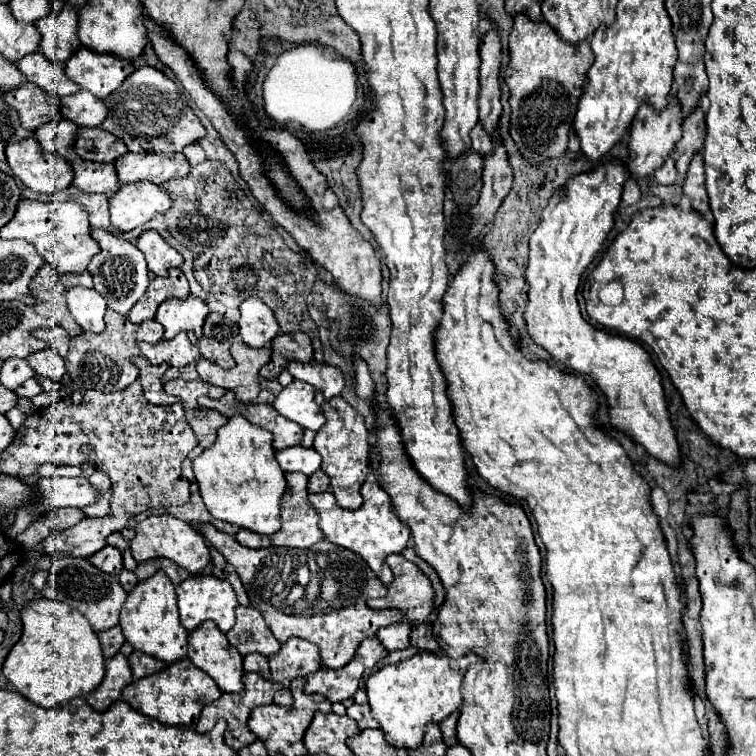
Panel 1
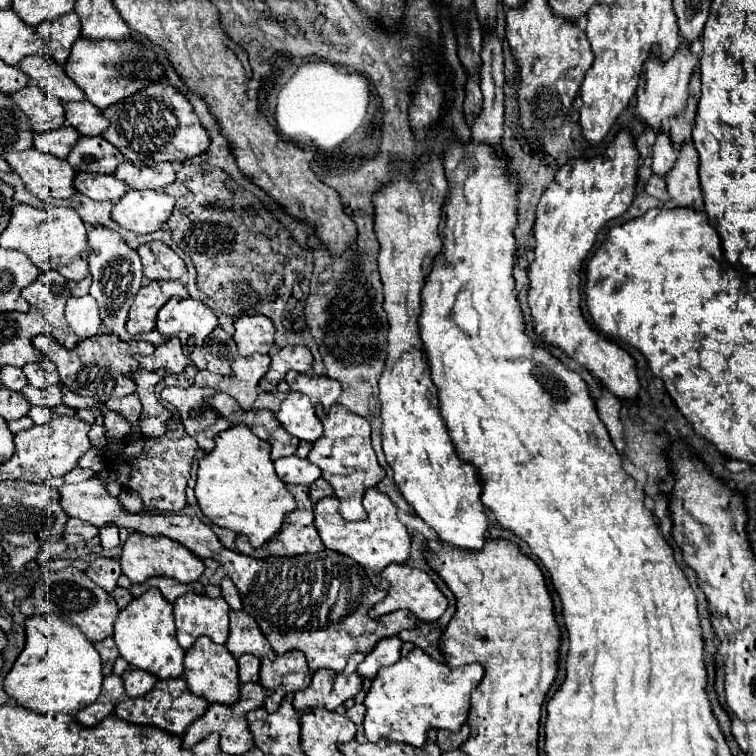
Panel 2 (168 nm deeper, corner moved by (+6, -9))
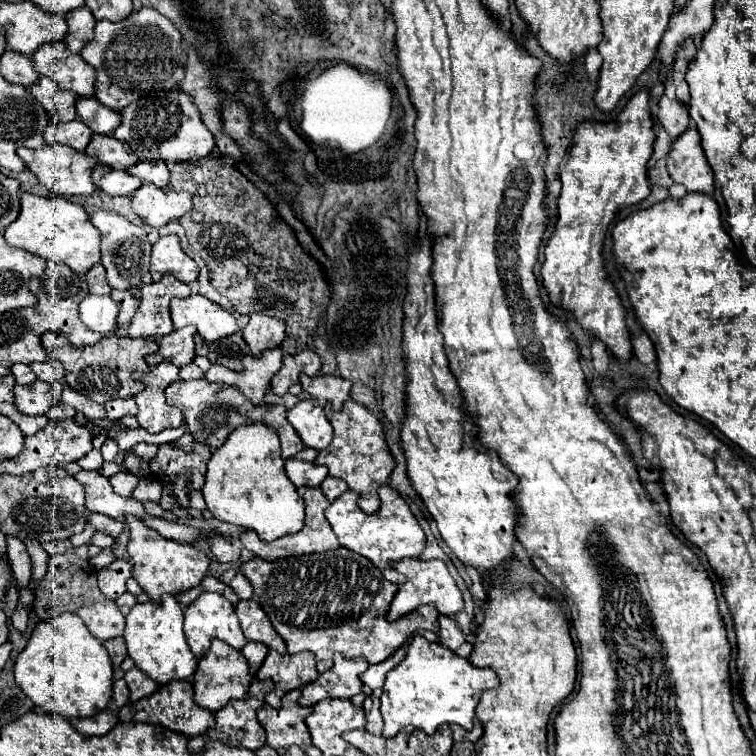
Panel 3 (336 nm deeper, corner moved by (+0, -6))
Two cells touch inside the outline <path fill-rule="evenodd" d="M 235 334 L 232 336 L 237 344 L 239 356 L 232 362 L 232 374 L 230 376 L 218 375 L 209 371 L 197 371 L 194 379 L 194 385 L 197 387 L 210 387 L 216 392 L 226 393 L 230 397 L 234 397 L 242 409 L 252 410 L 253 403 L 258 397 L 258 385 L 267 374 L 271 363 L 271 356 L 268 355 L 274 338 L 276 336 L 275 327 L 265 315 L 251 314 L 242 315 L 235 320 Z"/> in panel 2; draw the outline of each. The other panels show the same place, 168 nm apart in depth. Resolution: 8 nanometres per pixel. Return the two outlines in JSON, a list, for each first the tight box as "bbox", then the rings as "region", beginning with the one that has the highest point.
[{"bbox":[235,315,276,357],"region":[[[242,315],[235,320],[235,334],[239,356],[252,357],[253,354],[268,354],[276,336],[275,327],[265,315]]]},{"bbox":[194,354,271,410],"region":[[[253,354],[252,357],[237,356],[232,362],[230,376],[218,375],[209,371],[197,371],[194,385],[210,387],[216,392],[226,393],[234,397],[242,409],[252,410],[258,397],[258,385],[267,374],[271,363],[268,354]]]}]

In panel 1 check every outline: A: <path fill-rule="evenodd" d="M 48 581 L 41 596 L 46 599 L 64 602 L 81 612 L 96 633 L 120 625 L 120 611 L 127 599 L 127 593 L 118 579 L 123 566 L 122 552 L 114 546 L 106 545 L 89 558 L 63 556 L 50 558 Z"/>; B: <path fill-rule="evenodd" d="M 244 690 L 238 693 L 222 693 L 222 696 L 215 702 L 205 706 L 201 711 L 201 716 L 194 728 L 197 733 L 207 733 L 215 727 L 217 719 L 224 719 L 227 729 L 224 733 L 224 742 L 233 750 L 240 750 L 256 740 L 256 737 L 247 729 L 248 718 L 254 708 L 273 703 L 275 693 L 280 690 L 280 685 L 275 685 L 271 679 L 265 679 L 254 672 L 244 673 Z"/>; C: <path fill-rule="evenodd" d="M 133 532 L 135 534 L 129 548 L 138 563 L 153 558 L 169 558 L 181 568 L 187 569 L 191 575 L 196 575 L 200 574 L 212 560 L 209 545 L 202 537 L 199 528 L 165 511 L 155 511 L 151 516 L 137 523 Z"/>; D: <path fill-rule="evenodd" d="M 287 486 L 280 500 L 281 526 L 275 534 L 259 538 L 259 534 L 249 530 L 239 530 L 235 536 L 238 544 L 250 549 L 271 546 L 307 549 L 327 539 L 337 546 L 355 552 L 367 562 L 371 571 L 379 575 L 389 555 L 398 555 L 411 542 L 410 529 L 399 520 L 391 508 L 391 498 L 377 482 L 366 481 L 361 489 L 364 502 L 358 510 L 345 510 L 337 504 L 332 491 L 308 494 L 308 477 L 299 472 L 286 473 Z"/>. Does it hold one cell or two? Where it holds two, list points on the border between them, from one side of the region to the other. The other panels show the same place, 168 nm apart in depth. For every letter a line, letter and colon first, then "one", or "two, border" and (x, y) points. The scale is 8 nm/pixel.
A: two, border (85, 559), (95, 567), (109, 574), (117, 575)
B: one
C: one
D: two, border (308, 494), (307, 499), (318, 516), (317, 525), (325, 538)

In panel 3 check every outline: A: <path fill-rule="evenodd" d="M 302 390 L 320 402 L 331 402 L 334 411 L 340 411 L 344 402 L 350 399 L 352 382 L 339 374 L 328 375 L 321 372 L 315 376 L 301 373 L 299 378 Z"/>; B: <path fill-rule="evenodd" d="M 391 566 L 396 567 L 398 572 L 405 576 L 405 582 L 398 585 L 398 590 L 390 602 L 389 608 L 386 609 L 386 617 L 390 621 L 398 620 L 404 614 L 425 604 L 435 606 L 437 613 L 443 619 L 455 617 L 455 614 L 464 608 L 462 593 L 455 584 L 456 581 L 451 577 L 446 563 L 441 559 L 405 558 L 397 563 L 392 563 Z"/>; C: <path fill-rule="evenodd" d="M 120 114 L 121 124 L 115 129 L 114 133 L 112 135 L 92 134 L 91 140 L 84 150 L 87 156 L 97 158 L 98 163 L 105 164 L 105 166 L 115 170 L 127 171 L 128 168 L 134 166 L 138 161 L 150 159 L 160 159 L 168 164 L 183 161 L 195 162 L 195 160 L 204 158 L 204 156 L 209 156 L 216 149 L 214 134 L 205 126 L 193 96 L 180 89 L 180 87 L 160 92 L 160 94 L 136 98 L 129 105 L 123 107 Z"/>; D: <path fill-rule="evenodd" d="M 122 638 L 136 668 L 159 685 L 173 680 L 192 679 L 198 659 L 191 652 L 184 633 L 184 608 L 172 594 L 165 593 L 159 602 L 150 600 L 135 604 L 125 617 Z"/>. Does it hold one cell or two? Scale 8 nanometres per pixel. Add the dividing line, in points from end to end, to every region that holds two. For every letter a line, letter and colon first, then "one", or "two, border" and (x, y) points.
A: one
B: one
C: two, border (113, 134), (128, 145), (138, 160)
D: one

